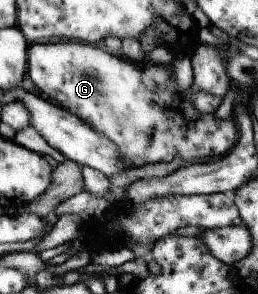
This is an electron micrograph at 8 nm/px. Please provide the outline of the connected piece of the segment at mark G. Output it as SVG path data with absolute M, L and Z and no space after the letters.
M56 42L56 70L54 43L31 45L28 73L42 96L104 134L122 154L122 166L126 169L149 162L170 162L174 156L188 164L196 158L220 158L237 141L237 128L230 117L202 116L190 104L194 92L223 96L233 85L228 72L224 72L222 56L224 46L214 48L195 43L191 57L192 84L183 91L176 89L174 76L162 64L112 56L78 42Z

